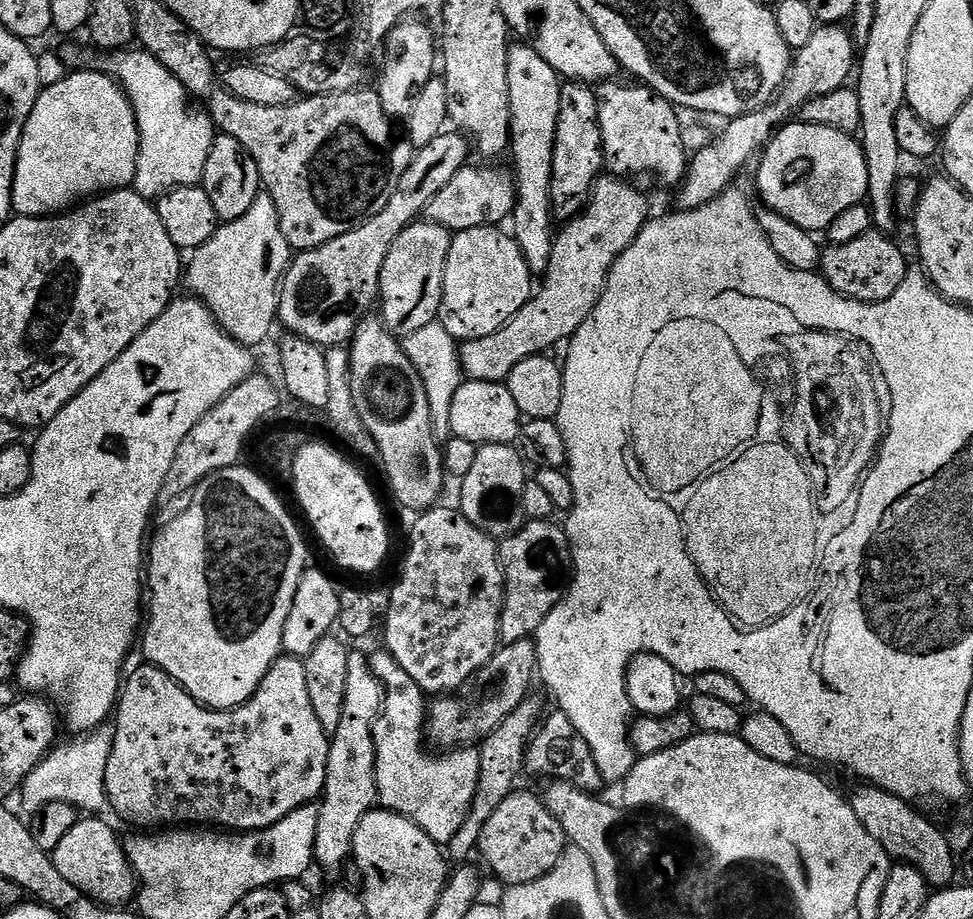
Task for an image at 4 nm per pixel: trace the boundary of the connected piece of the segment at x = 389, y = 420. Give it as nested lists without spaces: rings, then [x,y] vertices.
[[[365,318],[356,328],[356,334],[350,341],[348,353],[348,381],[352,387],[354,406],[362,422],[365,433],[376,443],[380,451],[380,460],[384,463],[384,472],[388,475],[388,484],[396,495],[396,500],[404,508],[413,508],[413,513],[420,514],[433,507],[444,488],[446,473],[444,471],[444,454],[441,445],[436,444],[432,433],[434,421],[430,410],[430,398],[418,370],[404,352],[401,341],[393,336],[384,326],[383,319]]]

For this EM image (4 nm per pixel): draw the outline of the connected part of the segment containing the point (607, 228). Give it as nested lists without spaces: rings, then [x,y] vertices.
[[[604,178],[592,189],[592,196],[588,199],[588,206],[581,215],[567,221],[564,228],[555,233],[552,253],[550,254],[550,266],[543,274],[544,285],[535,289],[534,295],[525,308],[518,313],[513,320],[509,320],[494,334],[486,334],[486,338],[474,338],[465,340],[459,345],[460,367],[463,375],[469,380],[485,380],[486,382],[507,381],[511,371],[516,370],[518,362],[525,362],[531,356],[547,353],[555,344],[563,345],[571,341],[573,334],[590,318],[594,306],[604,293],[604,287],[608,281],[610,270],[614,262],[638,238],[638,234],[644,229],[650,219],[648,213],[648,200],[635,188],[635,183],[624,178]]]

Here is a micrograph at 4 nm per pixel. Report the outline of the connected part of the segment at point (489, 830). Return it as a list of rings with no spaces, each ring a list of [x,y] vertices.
[[[512,791],[498,806],[481,832],[478,847],[492,872],[504,883],[529,884],[542,878],[559,862],[566,851],[566,837],[558,818],[550,814],[543,799],[532,792]]]

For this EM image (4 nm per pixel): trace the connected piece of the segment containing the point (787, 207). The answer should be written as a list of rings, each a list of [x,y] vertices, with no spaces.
[[[790,122],[761,153],[758,190],[763,205],[811,232],[825,231],[839,214],[867,199],[869,170],[863,145],[835,125]]]

